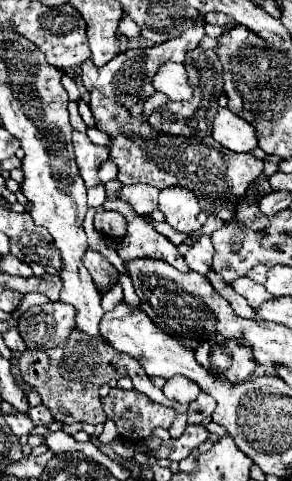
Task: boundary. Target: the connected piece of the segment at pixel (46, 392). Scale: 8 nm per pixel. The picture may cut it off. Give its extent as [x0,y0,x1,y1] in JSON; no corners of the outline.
[21,327,179,425]

